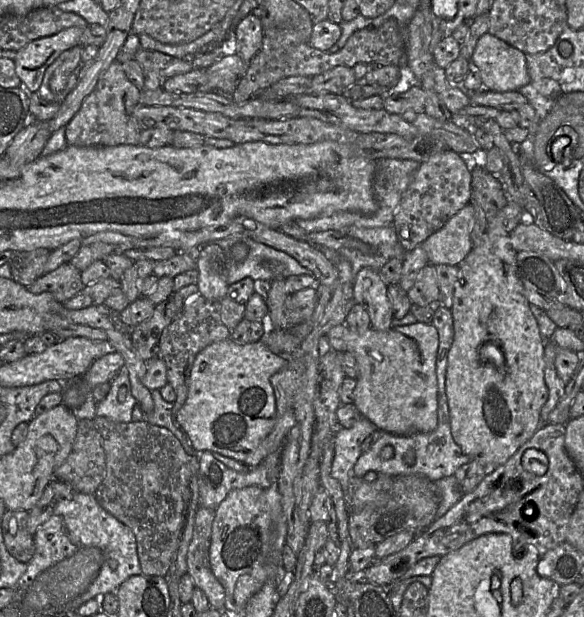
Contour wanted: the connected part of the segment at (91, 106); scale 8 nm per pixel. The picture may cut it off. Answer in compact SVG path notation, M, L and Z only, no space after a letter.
M114 60L66 125L67 144L80 147L139 145L140 132L146 129L140 128L133 117L134 109L140 104L140 93L141 89L126 76L122 61Z

